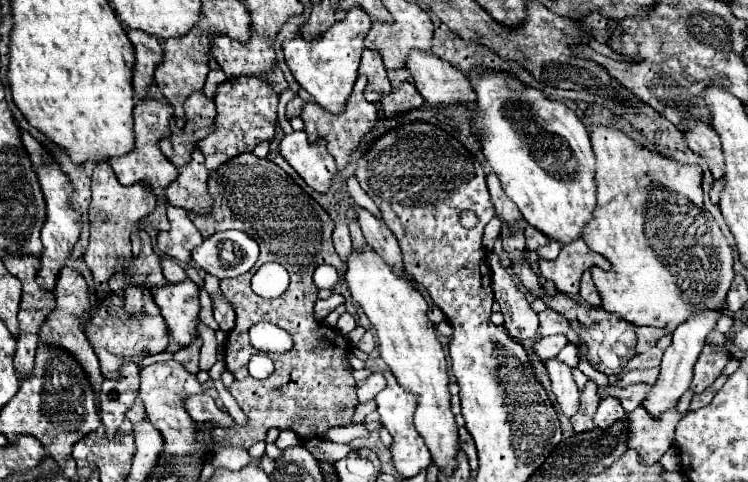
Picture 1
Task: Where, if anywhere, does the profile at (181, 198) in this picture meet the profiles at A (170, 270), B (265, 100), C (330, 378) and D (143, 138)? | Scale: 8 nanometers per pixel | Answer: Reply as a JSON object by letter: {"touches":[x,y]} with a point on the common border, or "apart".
{"A":"apart","B":{"touches":[204,160]},"C":{"touches":[210,196]},"D":{"touches":[168,185]}}

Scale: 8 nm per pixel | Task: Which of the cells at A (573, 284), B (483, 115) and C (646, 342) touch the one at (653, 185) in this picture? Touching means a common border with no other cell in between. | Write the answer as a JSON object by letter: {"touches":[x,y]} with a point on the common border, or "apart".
{"A":{"touches":[600,254]},"B":{"touches":[595,181]},"C":{"touches":[652,326]}}

